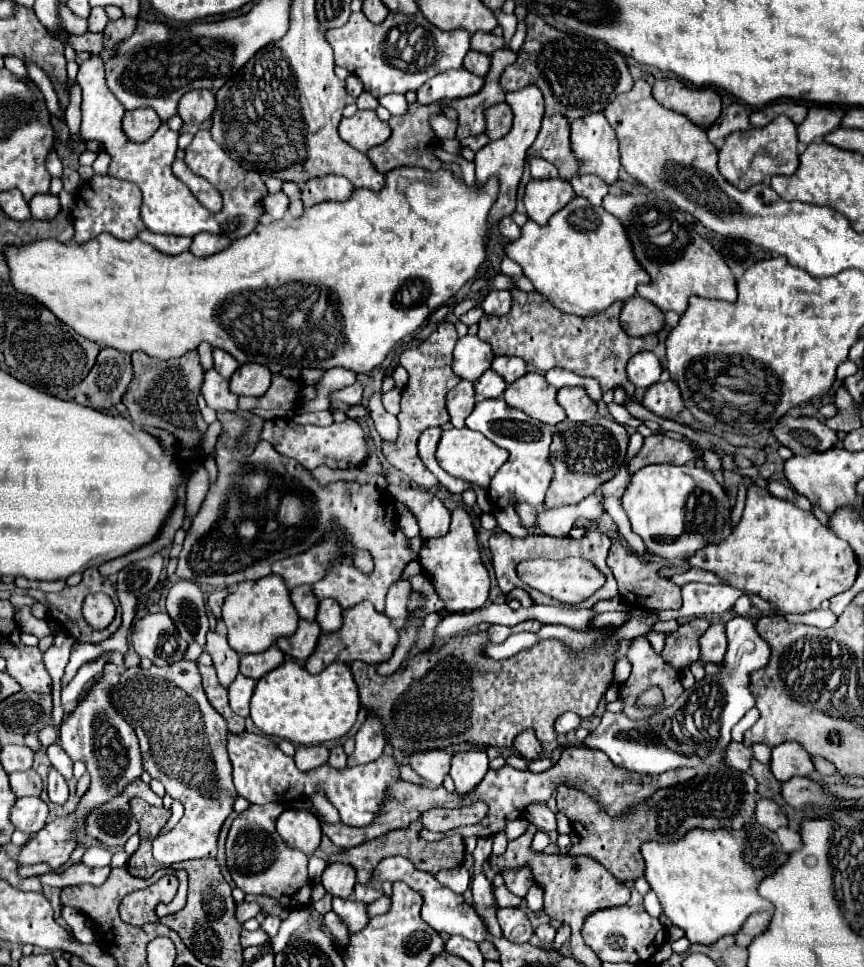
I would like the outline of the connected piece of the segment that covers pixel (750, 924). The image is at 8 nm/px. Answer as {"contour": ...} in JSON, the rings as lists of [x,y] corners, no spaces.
{"contour":[[[757,912],[757,914],[751,914],[745,924],[741,926],[741,930],[735,934],[735,944],[739,948],[745,948],[747,942],[751,942],[751,938],[755,938],[755,934],[761,934],[763,930],[767,930],[767,922],[771,920],[771,914],[769,912]]]}

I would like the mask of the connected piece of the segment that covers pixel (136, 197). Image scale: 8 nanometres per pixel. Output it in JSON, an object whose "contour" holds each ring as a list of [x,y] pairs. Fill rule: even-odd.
{"contour":[[[95,176],[77,192],[77,206],[75,212],[77,218],[73,218],[75,226],[75,242],[83,244],[99,236],[101,232],[109,232],[121,240],[133,240],[137,238],[139,230],[145,230],[143,220],[139,216],[141,208],[141,194],[137,186],[131,186],[129,182],[109,178],[109,176]]]}

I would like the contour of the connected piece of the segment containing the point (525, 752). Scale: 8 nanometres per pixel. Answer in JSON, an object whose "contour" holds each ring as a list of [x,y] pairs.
{"contour":[[[527,730],[527,734],[519,734],[519,738],[515,738],[515,750],[527,760],[537,759],[543,751],[542,744],[535,738],[535,734],[531,734],[531,730]]]}

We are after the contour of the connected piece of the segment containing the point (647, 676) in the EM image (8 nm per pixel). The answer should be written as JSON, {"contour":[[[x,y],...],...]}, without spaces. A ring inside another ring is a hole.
{"contour":[[[645,636],[635,638],[633,646],[629,648],[627,658],[629,658],[629,660],[631,660],[631,664],[633,664],[633,670],[631,670],[629,680],[621,686],[621,700],[623,700],[623,704],[625,704],[623,712],[625,712],[630,719],[643,719],[643,717],[647,719],[657,712],[657,708],[643,709],[637,708],[636,706],[639,694],[641,694],[641,692],[645,692],[647,688],[653,688],[653,686],[661,688],[661,692],[663,692],[663,708],[669,707],[669,704],[673,704],[675,702],[675,698],[679,698],[679,694],[683,692],[683,686],[681,686],[681,678],[679,678],[677,670],[675,670],[673,666],[669,666],[669,664],[667,664],[661,656],[657,656],[657,654],[653,652],[653,648],[651,648],[651,644],[649,644],[649,640],[647,640]]]}

